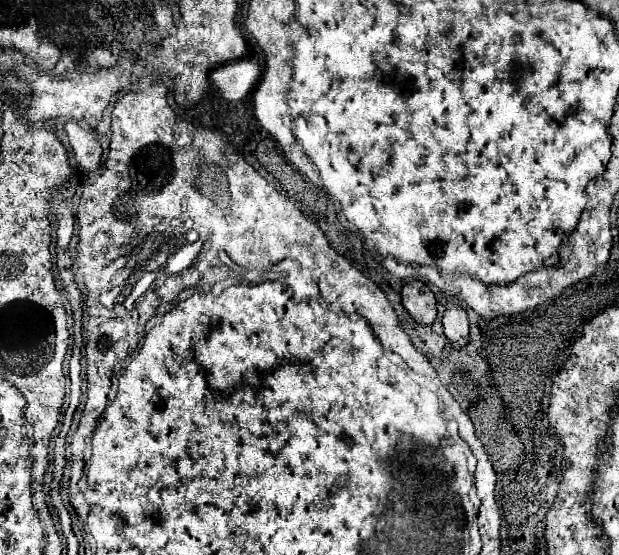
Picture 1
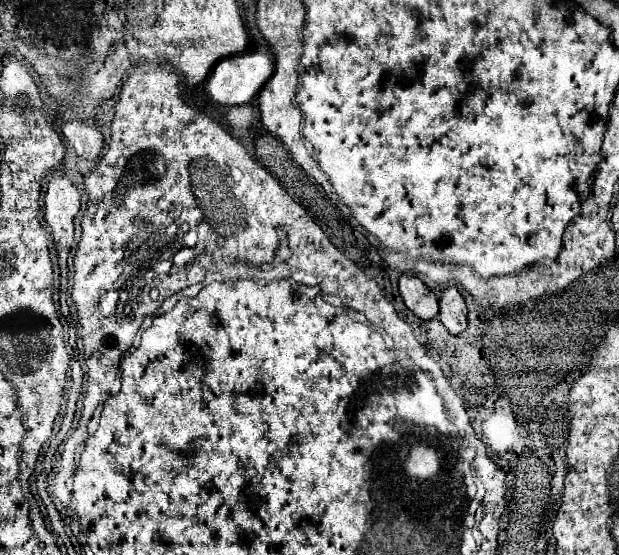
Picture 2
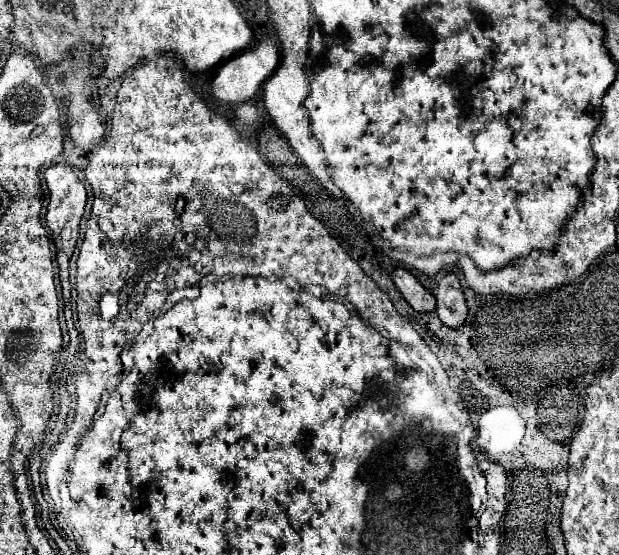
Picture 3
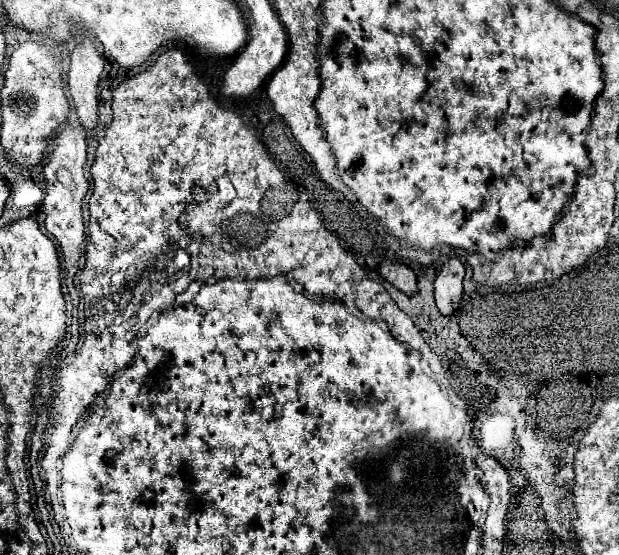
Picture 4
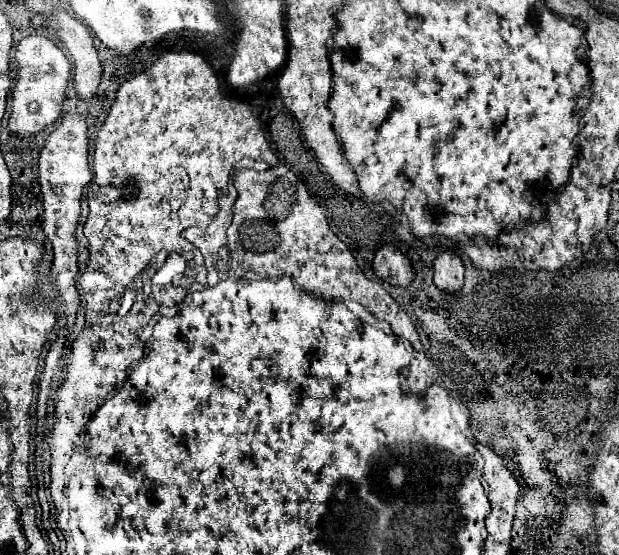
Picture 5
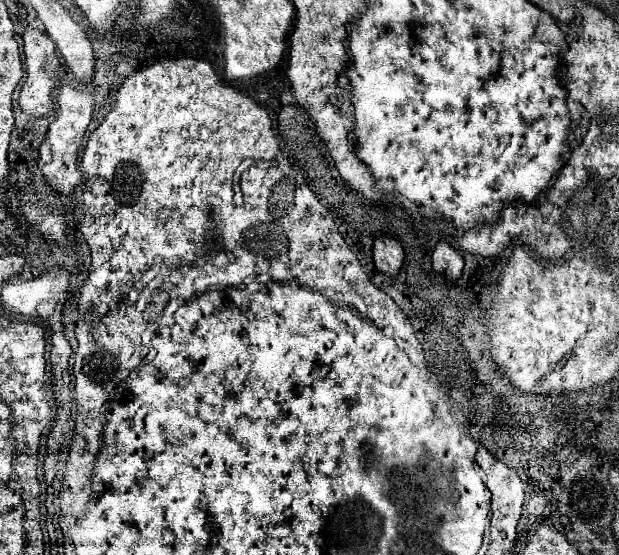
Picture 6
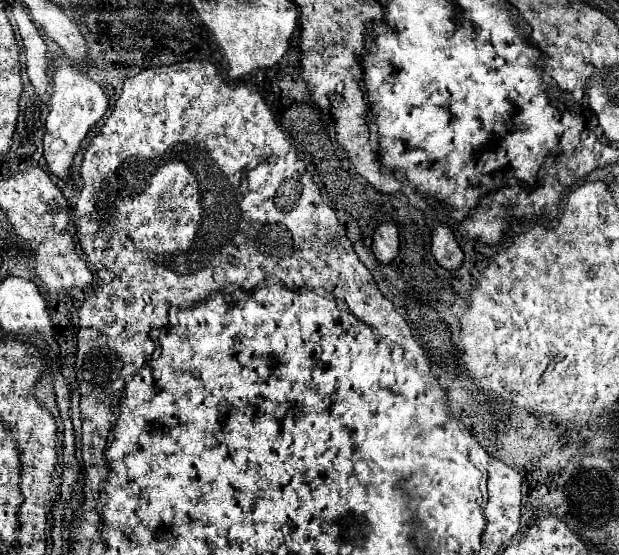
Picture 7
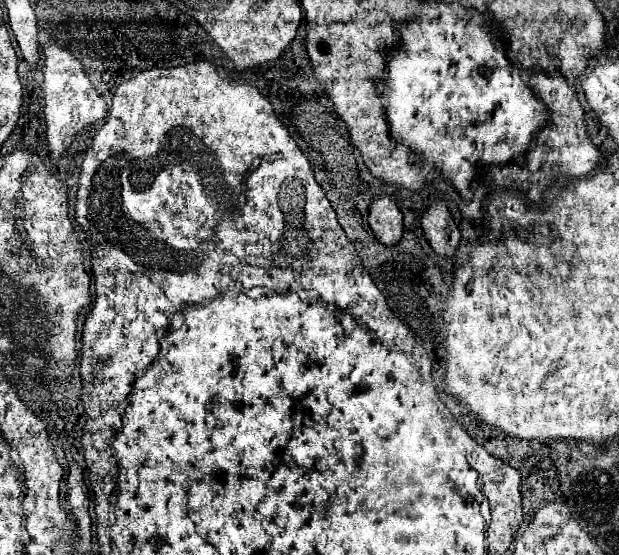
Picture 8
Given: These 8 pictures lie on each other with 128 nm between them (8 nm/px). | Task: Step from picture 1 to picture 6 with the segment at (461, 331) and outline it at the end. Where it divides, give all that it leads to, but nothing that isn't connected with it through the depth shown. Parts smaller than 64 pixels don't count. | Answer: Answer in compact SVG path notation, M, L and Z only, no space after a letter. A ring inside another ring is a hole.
M438 242L432 254L432 268L438 274L444 274L448 280L458 280L462 274L462 266L464 266L462 254L454 250L450 244Z

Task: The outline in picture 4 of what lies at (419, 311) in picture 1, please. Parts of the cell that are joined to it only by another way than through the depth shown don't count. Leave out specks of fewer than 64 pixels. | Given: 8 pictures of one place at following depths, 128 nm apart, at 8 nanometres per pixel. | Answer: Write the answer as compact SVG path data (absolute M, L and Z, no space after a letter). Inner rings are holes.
M384 260L380 264L380 274L394 284L398 290L402 290L406 296L414 296L418 292L416 286L416 274L412 272L412 268L408 268L406 264L398 264L398 262L390 262Z

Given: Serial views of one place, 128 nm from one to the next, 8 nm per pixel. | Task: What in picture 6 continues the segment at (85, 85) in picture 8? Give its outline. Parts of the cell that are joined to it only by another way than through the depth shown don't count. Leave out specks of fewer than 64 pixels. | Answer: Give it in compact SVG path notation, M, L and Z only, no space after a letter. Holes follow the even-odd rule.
M64 82L60 88L58 114L48 128L44 144L40 146L40 160L38 160L38 168L42 170L46 182L64 196L70 196L74 188L84 180L82 172L78 170L78 150L82 146L82 136L92 120L92 110L94 110L94 94L88 88L80 90L74 86L76 84L72 82Z

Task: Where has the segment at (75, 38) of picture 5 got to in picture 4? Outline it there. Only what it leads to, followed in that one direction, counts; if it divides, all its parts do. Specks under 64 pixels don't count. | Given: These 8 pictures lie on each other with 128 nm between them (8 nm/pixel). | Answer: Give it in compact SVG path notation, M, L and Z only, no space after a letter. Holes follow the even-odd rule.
M80 36L80 44L76 44L70 54L68 88L84 130L98 126L98 80L102 68L104 60L98 54L96 46L88 38ZM90 60L94 62L92 66L88 66Z

